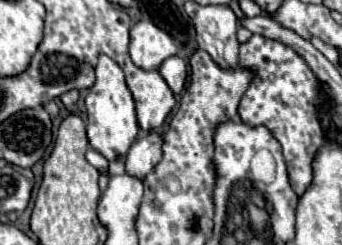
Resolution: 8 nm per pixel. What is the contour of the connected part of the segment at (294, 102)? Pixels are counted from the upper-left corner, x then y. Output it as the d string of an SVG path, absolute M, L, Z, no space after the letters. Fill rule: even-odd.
M253 35L239 47L239 63L255 71L255 79L239 103L239 117L247 125L265 125L277 137L283 147L291 187L301 195L313 179L313 155L325 143L325 133L317 115L321 109L319 79L291 47L261 35Z

